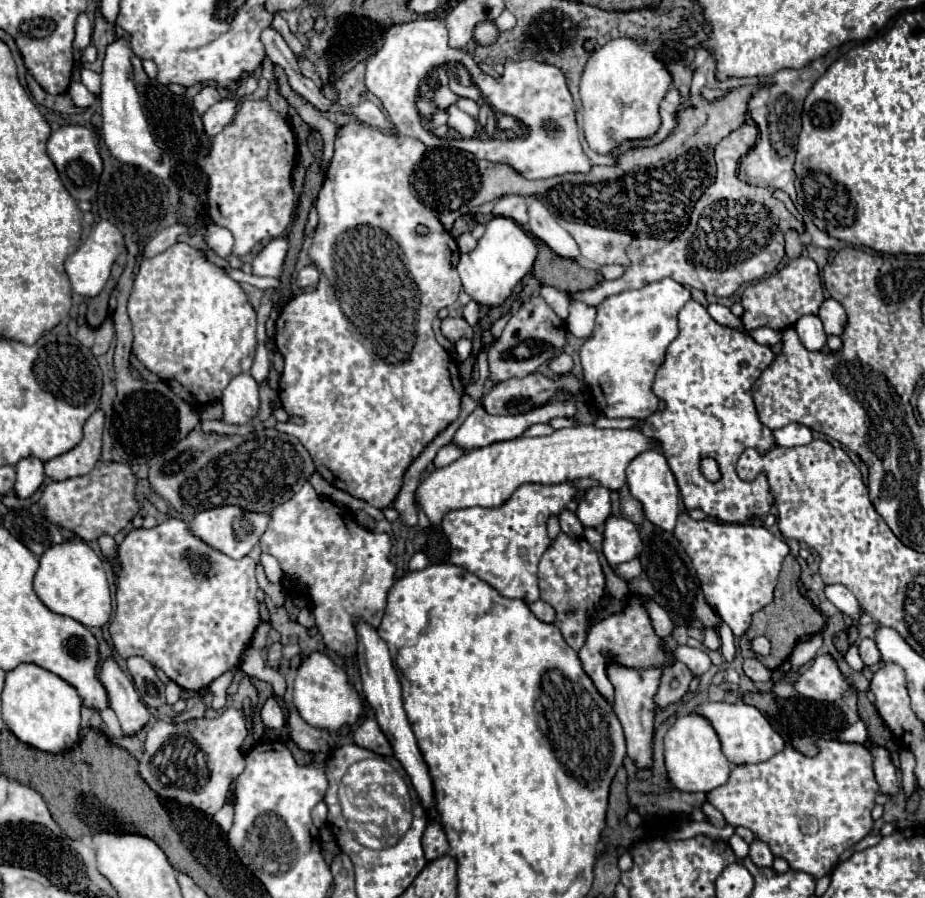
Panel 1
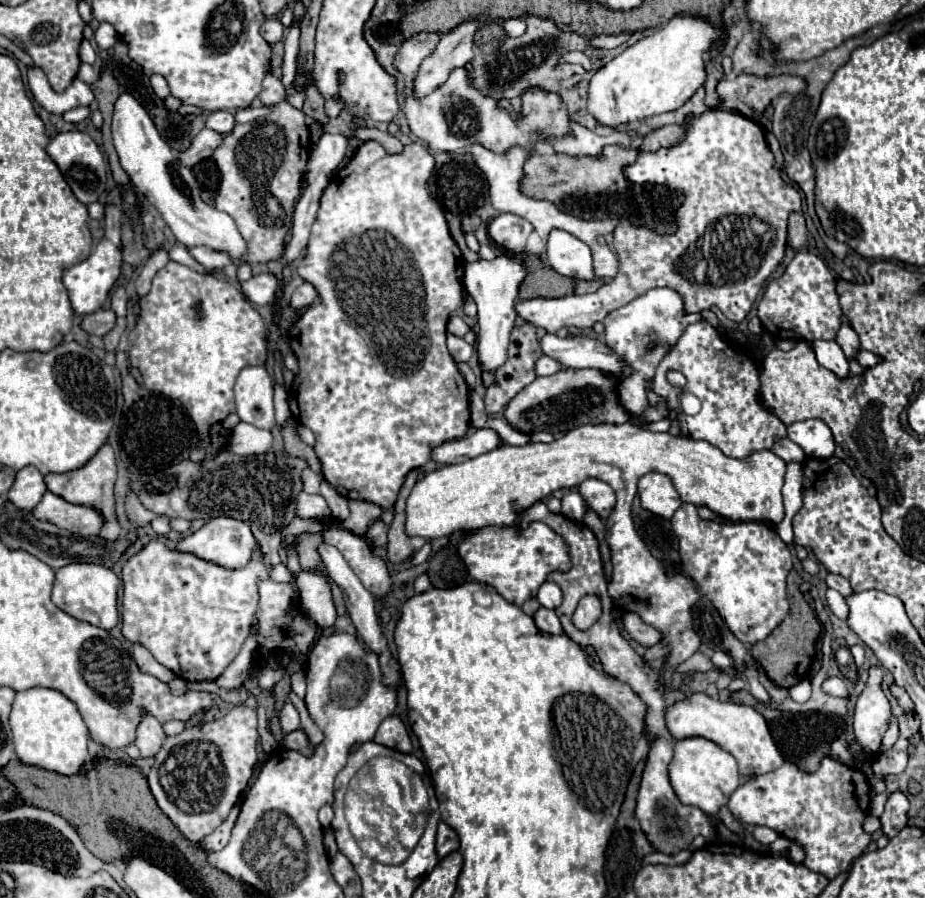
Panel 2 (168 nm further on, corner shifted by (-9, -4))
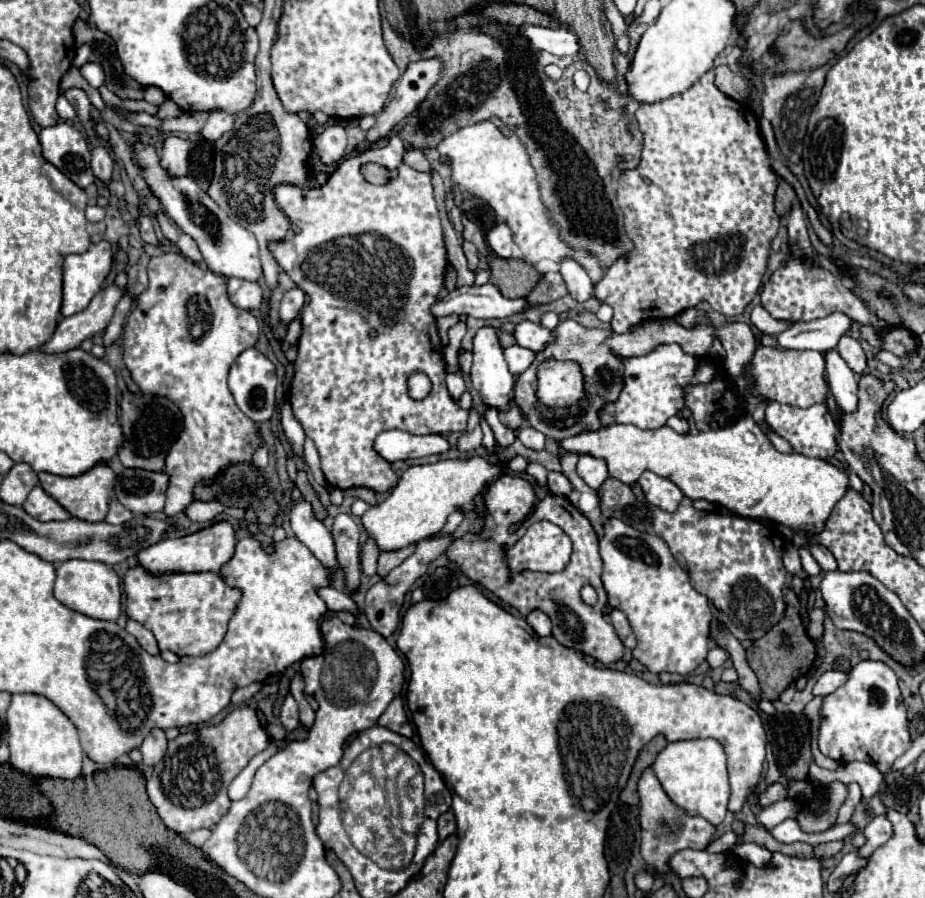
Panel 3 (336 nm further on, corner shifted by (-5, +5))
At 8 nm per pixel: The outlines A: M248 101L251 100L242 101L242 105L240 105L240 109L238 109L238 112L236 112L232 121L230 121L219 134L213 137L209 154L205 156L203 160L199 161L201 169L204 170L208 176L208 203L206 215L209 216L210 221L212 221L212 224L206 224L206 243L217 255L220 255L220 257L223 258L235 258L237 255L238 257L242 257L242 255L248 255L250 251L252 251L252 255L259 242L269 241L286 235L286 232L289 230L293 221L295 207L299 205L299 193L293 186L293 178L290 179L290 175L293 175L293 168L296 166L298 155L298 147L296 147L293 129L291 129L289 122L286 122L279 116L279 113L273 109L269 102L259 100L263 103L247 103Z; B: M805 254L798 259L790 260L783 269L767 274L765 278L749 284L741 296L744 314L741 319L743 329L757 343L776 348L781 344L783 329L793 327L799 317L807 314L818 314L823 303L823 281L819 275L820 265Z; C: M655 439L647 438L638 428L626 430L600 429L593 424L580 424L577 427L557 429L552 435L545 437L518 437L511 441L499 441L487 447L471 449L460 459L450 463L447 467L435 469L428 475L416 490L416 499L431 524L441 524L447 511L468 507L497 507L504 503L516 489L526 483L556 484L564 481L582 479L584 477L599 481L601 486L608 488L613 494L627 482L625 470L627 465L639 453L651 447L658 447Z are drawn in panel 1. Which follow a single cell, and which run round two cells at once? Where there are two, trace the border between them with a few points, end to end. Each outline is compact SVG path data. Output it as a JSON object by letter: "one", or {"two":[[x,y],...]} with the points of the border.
{"A":{"two":[[212,224],[223,226],[230,231],[233,237],[232,256]]},"B":{"two":[[782,330],[774,329],[770,326],[760,326],[747,332]]},"C":"one"}

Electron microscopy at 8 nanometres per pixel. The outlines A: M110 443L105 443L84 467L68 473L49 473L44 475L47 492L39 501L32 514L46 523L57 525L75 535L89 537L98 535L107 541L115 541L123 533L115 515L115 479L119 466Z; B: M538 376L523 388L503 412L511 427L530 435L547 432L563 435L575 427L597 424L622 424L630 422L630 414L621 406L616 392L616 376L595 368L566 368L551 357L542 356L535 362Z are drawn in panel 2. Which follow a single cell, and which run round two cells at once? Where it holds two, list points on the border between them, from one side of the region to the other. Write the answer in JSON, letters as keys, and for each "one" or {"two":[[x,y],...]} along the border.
{"A":{"two":[[47,490],[74,504],[94,508],[103,520],[99,535]]},"B":{"two":[[566,368],[551,374],[538,376]]}}

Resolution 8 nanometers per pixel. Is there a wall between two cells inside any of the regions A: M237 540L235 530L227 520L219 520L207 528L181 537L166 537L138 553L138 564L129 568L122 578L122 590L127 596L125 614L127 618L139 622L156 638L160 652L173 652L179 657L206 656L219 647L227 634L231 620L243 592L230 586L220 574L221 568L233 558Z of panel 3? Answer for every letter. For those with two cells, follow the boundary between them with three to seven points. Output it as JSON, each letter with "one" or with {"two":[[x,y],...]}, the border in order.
{"A":{"two":[[138,564],[140,563],[152,573],[178,570],[211,570],[219,572]]}}

